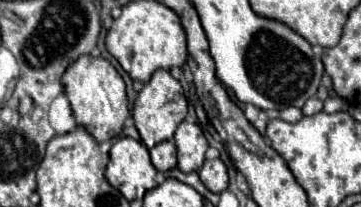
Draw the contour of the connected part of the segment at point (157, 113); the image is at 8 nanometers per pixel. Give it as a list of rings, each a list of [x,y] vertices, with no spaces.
[[[159,69],[159,71],[153,73],[153,77],[139,91],[139,95],[137,95],[135,103],[133,103],[135,127],[137,127],[137,131],[141,135],[141,141],[145,143],[147,149],[155,147],[161,141],[171,141],[177,125],[185,119],[185,115],[187,115],[187,99],[183,95],[183,87],[165,69]]]

